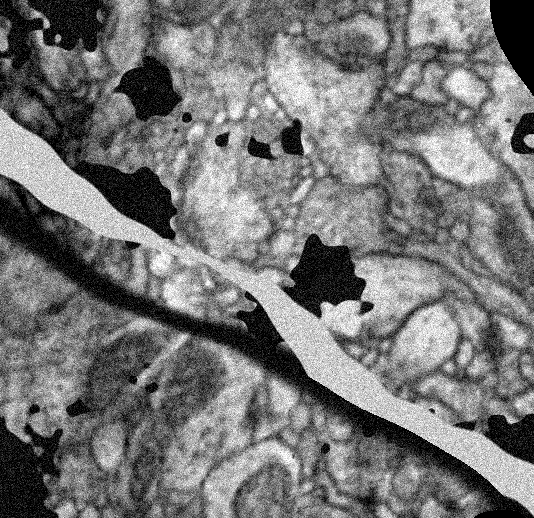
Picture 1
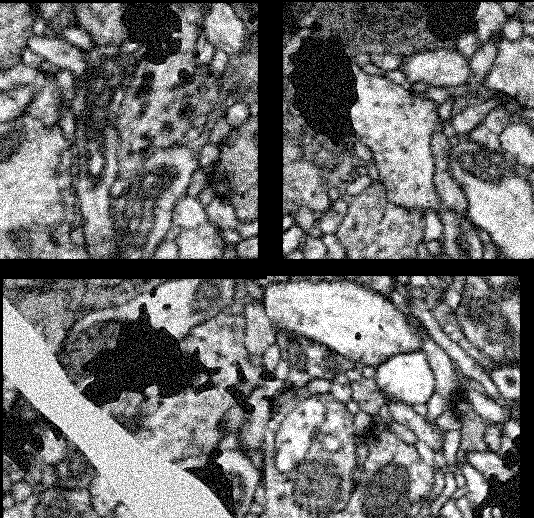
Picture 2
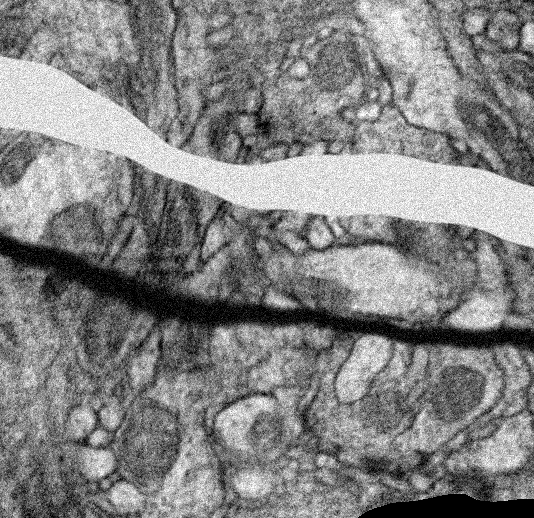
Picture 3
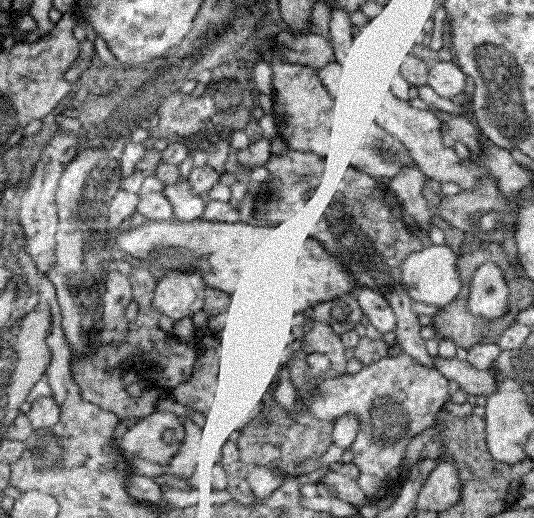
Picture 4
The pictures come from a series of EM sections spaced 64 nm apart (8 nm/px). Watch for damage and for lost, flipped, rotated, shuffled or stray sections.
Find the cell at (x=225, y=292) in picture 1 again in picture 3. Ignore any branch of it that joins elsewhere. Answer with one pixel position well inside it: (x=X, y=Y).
(x=296, y=218)

